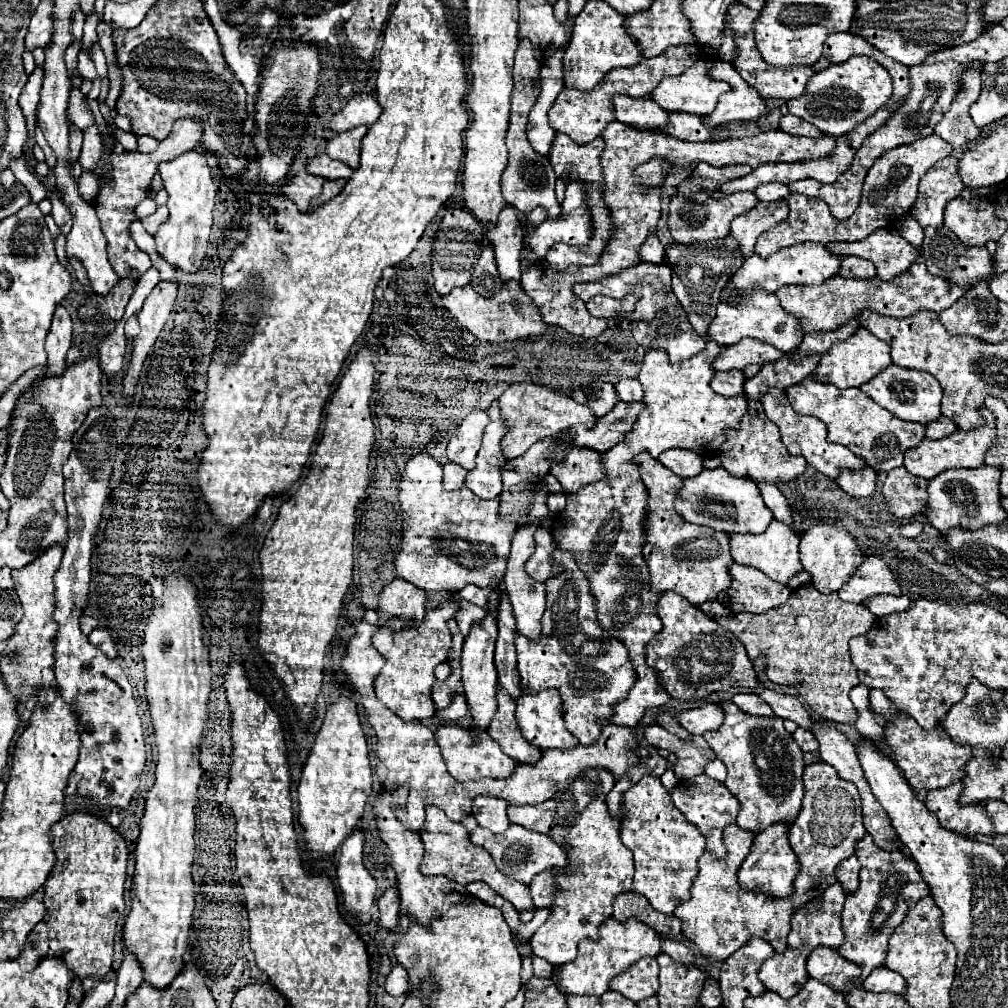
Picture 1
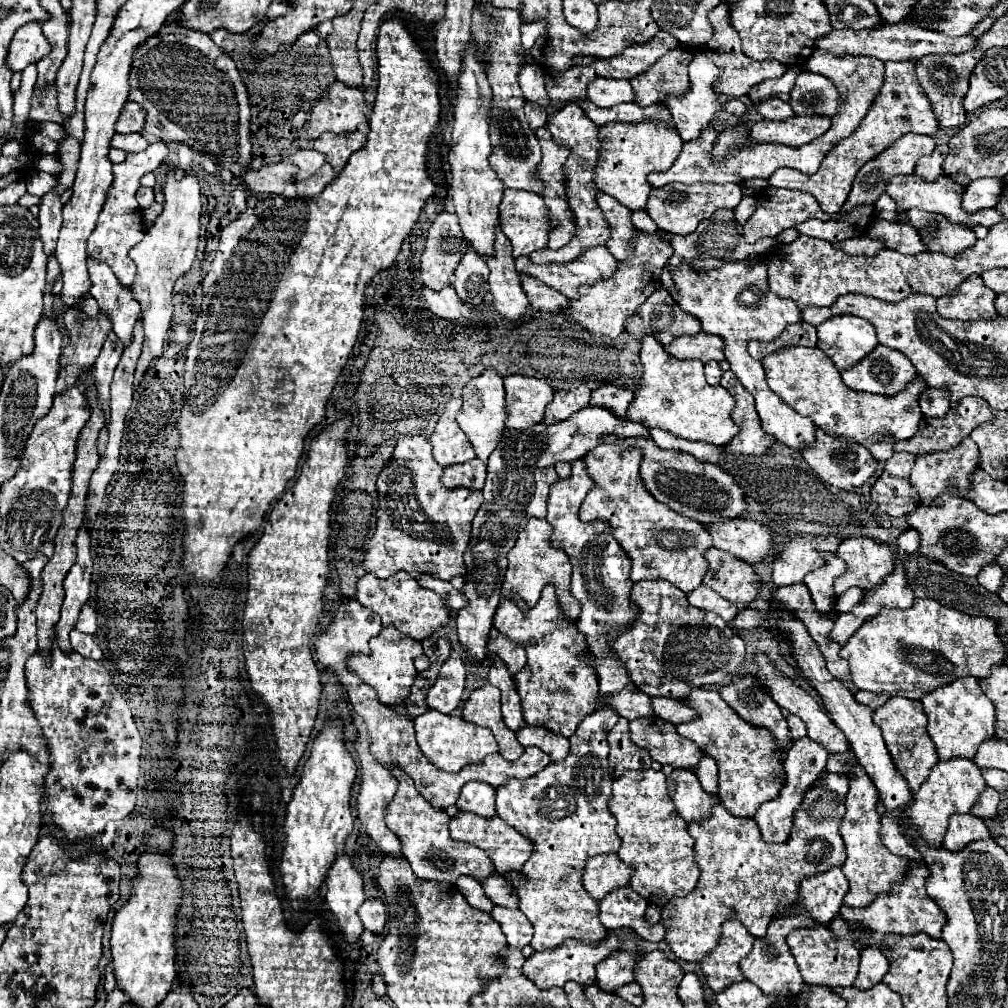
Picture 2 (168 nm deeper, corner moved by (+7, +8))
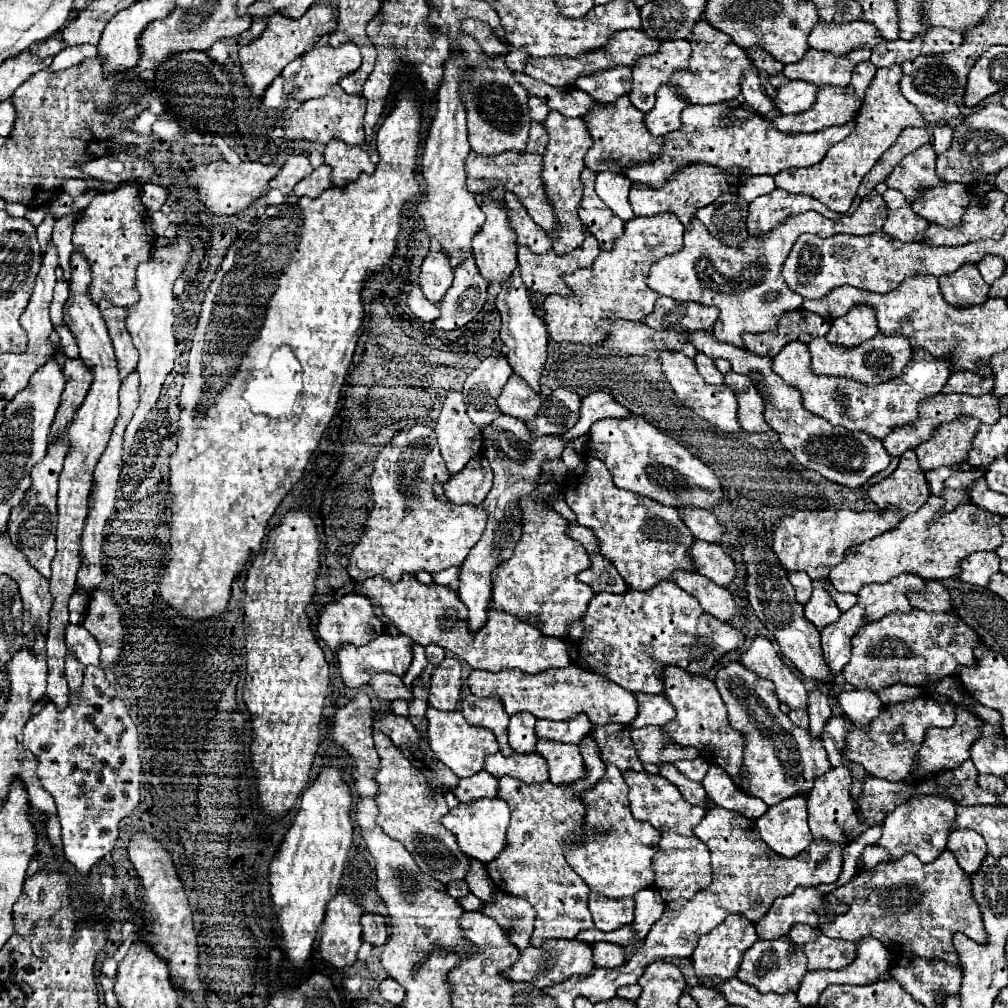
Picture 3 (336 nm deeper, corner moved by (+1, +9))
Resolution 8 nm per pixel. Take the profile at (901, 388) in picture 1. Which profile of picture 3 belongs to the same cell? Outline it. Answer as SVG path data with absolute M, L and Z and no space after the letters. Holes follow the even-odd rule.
M876 334L872 340L856 346L856 348L842 348L842 346L832 346L826 342L826 338L816 338L812 344L808 344L810 356L812 356L812 372L814 374L824 374L824 376L844 376L858 380L866 386L878 386L884 384L892 378L898 378L902 370L908 366L912 360L912 348L906 338L900 338L898 334L894 336L884 336Z

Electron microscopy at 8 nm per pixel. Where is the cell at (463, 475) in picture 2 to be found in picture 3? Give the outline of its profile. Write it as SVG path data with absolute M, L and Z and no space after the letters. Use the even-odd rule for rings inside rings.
M472 458L458 474L444 486L444 494L454 504L482 504L492 488L492 468L488 458Z

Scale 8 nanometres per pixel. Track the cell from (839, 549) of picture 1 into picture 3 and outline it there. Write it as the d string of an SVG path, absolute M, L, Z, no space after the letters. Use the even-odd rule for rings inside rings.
M820 578L812 582L812 598L810 602L804 606L804 614L806 618L816 626L816 628L824 628L830 626L832 622L836 622L840 618L840 608L836 606L834 598L830 596L828 588L830 580L828 578Z

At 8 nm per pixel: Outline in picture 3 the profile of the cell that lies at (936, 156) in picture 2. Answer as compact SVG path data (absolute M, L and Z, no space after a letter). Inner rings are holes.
M936 126L932 134L932 148L936 154L944 154L952 144L952 128Z

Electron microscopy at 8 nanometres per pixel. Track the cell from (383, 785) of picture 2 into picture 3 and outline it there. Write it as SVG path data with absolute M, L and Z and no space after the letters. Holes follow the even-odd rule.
M360 692L356 694L354 700L350 700L344 708L340 708L336 712L336 720L334 720L334 730L332 736L336 740L336 744L344 746L348 750L348 754L354 758L352 764L352 778L356 784L356 790L362 798L376 798L380 792L380 786L376 786L376 772L380 768L380 756L376 752L374 740L372 740L372 704L370 704L370 696Z

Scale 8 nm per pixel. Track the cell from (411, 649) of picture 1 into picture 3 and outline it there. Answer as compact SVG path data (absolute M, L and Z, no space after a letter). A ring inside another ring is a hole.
M382 634L382 636L374 638L372 642L358 646L358 648L352 644L344 644L342 650L338 650L338 668L340 668L344 684L348 688L358 688L358 686L368 684L368 680L380 672L404 676L406 670L410 668L410 662L412 662L412 646L414 646L414 642L406 634L398 634L398 636Z

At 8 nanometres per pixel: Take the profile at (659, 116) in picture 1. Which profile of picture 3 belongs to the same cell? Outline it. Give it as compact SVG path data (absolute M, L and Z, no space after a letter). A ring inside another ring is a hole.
M622 66L622 68L612 68L606 72L596 72L590 76L580 76L576 82L576 88L592 94L592 98L596 98L602 104L612 104L620 96L630 94L632 70Z

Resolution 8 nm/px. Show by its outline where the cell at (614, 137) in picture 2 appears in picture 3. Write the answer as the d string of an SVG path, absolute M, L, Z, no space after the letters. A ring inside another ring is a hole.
M628 96L618 98L614 104L602 104L600 110L592 110L592 114L588 114L588 118L584 118L584 120L594 138L594 144L588 150L584 162L590 170L594 170L598 174L600 172L624 174L628 170L628 166L656 160L664 148L664 136L650 134L650 130L646 128L646 122L644 122L644 112L638 110L628 100Z

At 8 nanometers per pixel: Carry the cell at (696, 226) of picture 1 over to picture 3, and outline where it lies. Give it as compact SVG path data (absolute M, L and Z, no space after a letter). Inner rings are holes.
M696 164L696 166L688 166L688 170L680 170L680 174L676 174L676 178L666 182L660 190L632 184L628 200L636 216L656 216L660 212L672 212L688 230L698 208L704 208L712 204L718 196L734 192L734 190L738 190L738 180L732 178L732 174L724 174L722 170L716 170L708 164Z

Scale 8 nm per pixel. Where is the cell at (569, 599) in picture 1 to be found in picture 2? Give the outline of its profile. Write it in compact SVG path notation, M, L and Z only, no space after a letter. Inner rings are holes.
M548 585L536 607L528 611L516 609L512 601L502 599L494 615L494 629L526 649L528 663L522 671L518 671L518 675L514 675L526 723L550 727L550 731L558 731L558 735L572 737L578 723L594 711L598 699L598 677L584 661L584 655L588 653L584 635L578 633L576 623L564 617L556 601L554 587Z

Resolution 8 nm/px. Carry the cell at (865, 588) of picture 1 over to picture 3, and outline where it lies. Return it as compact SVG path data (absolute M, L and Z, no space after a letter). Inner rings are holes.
M930 496L918 512L908 514L900 524L868 542L854 544L846 550L846 558L840 566L830 570L830 582L838 592L852 592L870 582L888 582L902 572L914 572L924 578L952 578L960 576L960 562L972 552L996 550L1004 534L1000 530L1002 516L980 510L974 504L958 504L952 512L942 512L944 498Z

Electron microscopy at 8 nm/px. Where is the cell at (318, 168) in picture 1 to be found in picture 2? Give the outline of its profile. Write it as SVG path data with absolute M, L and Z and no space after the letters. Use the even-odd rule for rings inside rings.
M312 149L296 151L288 159L290 159L290 163L294 163L298 167L298 173L294 175L296 181L302 181L302 179L312 177L324 165L324 155L318 153L318 151L312 151Z

